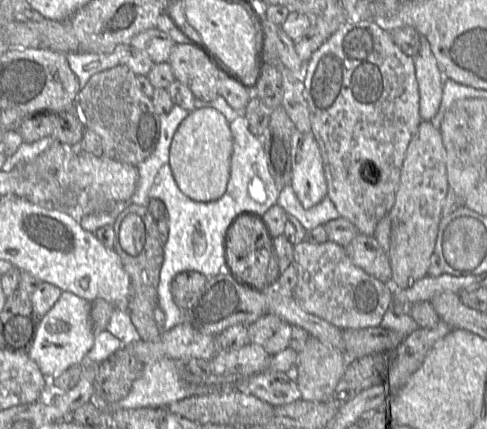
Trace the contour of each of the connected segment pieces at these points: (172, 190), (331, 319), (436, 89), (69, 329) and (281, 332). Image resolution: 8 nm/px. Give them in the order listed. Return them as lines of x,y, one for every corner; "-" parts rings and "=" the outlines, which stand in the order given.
239,114
230,123
230,130
233,137
230,177
226,192
221,198
211,202
193,201
177,186
169,164
164,164
159,169
149,190
150,198
164,202
169,225
168,239
163,246
164,261
157,288
158,306
165,314
165,323
161,332
174,328
182,321
182,311
174,302
171,293
173,278
185,271
197,271
207,278
226,271
225,240
228,228
239,215
250,213
262,217
278,202
280,190
269,173
261,139
249,131
248,121
243,114
=
307,240
294,245
293,265
297,283
292,291
297,304
334,326
362,329
380,325
388,307
393,305
393,286
367,274
352,263
345,247
332,242
312,243
=
421,36
419,52
413,59
419,87
420,116
422,121
432,121
439,110
445,78
424,36
=
62,291
54,306
41,318
41,322
28,352
45,377
55,377
69,367
81,364
93,347
95,332
91,316
91,302
69,291
=
267,313
248,326
250,343
255,343
274,356
289,346
291,325

